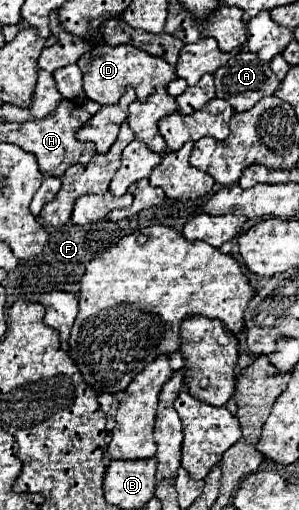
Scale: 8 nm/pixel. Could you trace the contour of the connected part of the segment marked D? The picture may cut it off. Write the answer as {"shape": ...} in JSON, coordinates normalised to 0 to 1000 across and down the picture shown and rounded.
{"shape":[[[334,86],[274,110],[261,118],[261,129],[281,145],[288,188],[328,204],[388,204],[401,196],[401,188],[415,184],[421,169],[455,173],[462,196],[482,200],[528,169],[555,173],[589,153],[582,129],[569,129],[555,118],[488,106],[435,86],[401,86],[401,90]]]}

